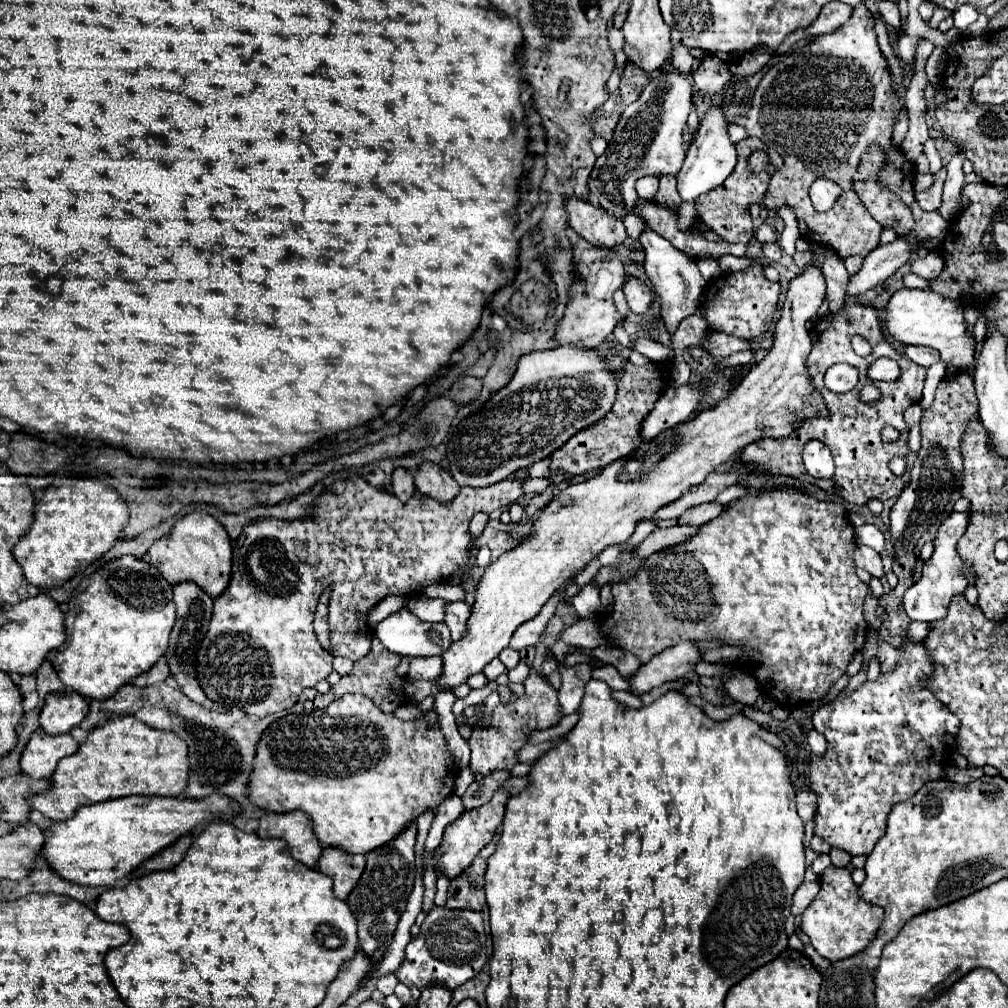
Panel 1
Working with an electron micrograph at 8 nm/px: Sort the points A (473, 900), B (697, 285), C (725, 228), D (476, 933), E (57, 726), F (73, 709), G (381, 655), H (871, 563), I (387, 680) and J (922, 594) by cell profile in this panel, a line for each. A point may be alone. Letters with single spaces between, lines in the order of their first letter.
A
B
C
D
E F
G I
H
J

